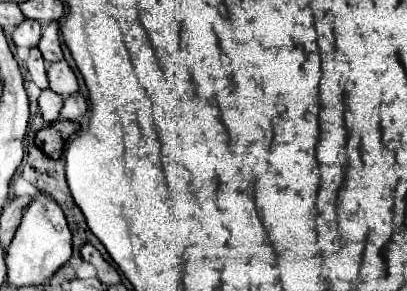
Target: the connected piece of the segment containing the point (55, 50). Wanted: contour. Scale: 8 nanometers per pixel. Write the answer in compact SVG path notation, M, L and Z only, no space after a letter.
M50 21L42 25L42 37L38 43L38 49L42 51L42 57L46 61L60 61L62 55L62 47L60 47L60 37L58 37L58 23Z

